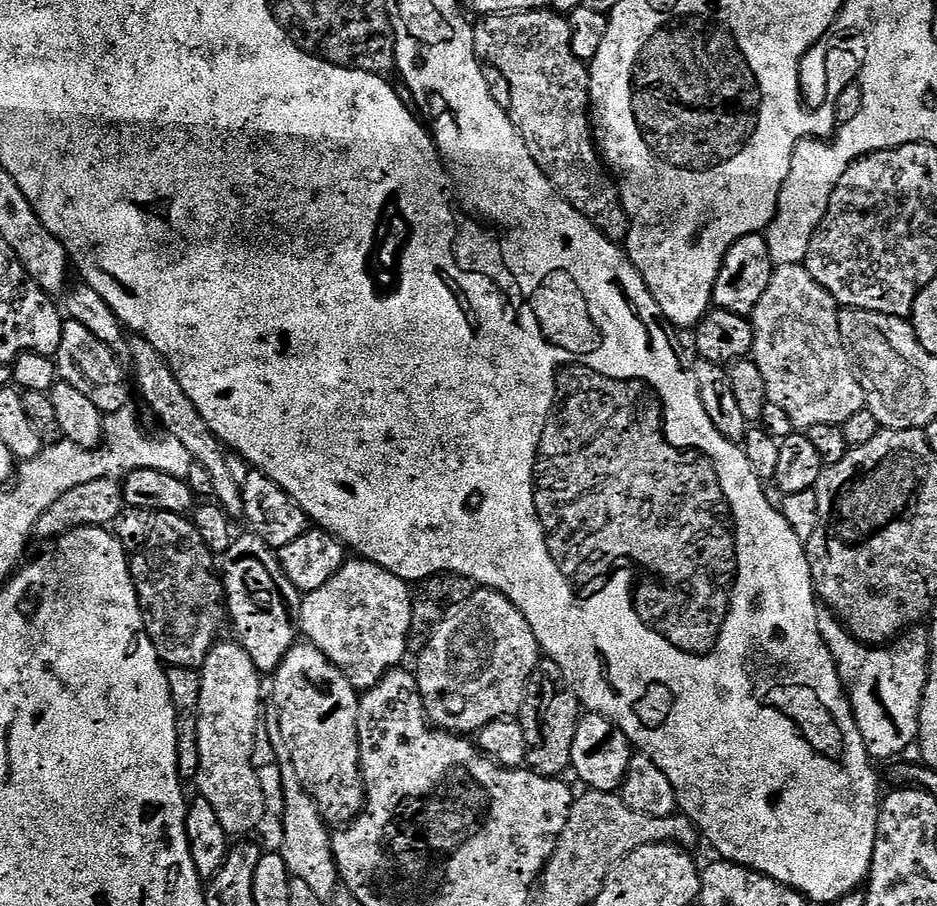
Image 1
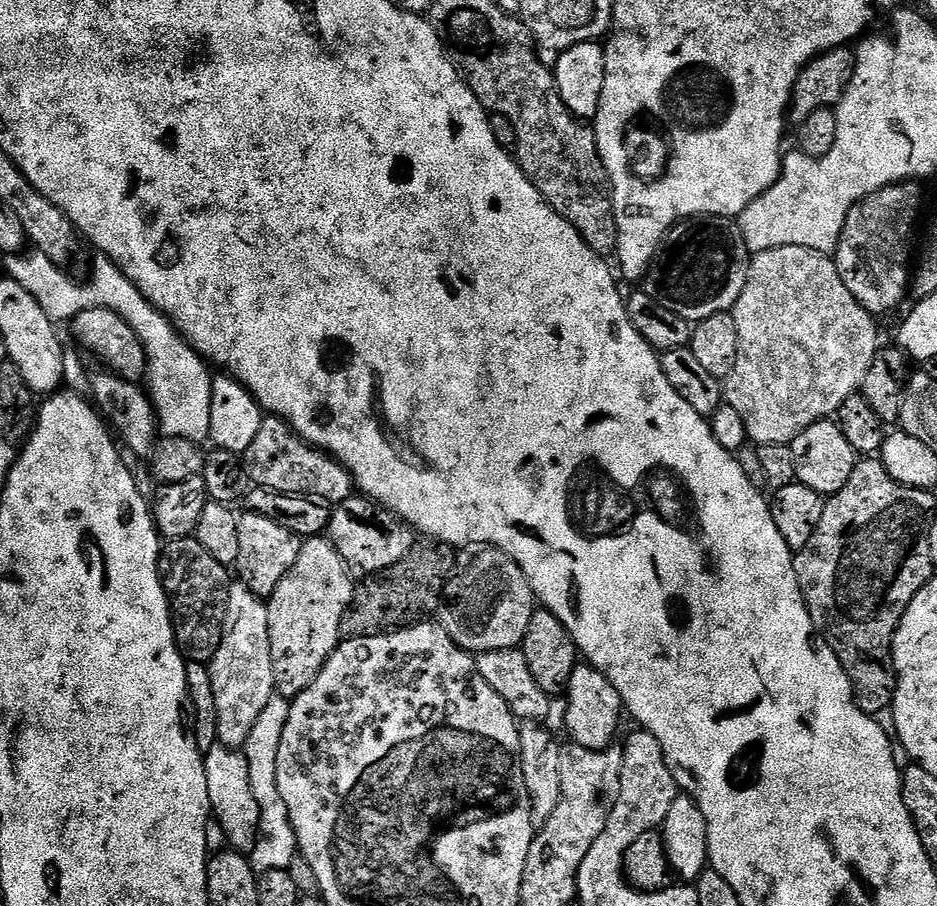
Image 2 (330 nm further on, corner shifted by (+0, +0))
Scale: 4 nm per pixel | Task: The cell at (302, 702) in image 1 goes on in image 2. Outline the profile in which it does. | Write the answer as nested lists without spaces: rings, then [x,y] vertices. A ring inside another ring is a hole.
[[[324,536],[307,537],[302,543],[294,569],[280,580],[267,601],[271,665],[274,671],[276,692],[279,695],[288,700],[293,699],[316,681],[330,653],[335,650],[342,639],[341,618],[352,604],[355,589],[353,577],[346,568],[341,555],[334,549],[331,540]]]

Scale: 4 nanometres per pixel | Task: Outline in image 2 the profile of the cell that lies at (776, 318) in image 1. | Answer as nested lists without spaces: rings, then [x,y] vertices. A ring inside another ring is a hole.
[[[778,246],[765,252],[755,253],[752,257],[746,290],[742,290],[731,313],[738,326],[738,346],[740,349],[738,350],[738,358],[734,362],[734,370],[723,381],[722,387],[726,393],[726,404],[733,407],[734,410],[738,410],[742,422],[745,423],[747,439],[756,446],[761,444],[791,445],[792,439],[798,434],[802,434],[802,430],[806,430],[814,422],[835,417],[842,402],[846,402],[846,398],[857,395],[863,389],[866,370],[870,370],[870,362],[874,362],[876,353],[882,344],[879,334],[876,333],[877,321],[871,312],[867,312],[856,301],[854,294],[850,294],[850,290],[846,290],[846,282],[842,282],[842,278],[838,274],[835,259],[831,255],[815,252],[809,248]]]

